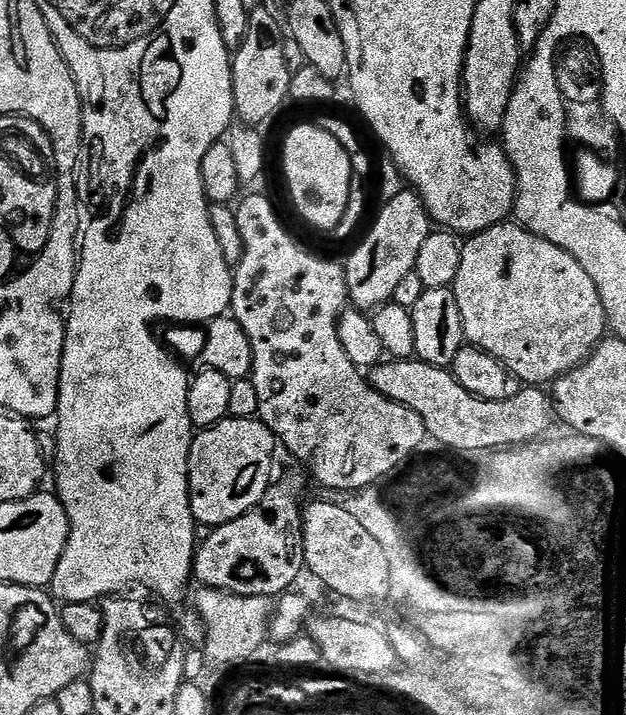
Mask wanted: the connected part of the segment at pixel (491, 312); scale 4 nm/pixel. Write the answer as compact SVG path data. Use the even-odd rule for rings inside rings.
M505 222L467 237L460 253L462 262L451 290L454 298L458 298L465 341L502 362L525 385L551 385L583 364L600 341L605 339L609 331L608 319L598 286L594 286L594 278L582 270L578 258L554 246L554 242L538 238L520 227L519 223Z

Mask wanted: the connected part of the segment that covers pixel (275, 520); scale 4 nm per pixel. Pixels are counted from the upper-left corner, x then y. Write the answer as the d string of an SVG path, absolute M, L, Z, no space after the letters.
M296 480L273 483L258 506L242 518L213 527L208 540L197 547L194 576L203 587L242 596L279 597L305 571L304 513Z

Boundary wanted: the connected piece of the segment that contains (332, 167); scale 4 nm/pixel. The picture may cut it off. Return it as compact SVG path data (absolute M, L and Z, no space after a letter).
M319 123L300 124L289 130L284 140L284 180L297 214L310 227L331 233L338 222L342 222L350 202L350 154L346 154L342 142L338 142L334 134L326 134Z

